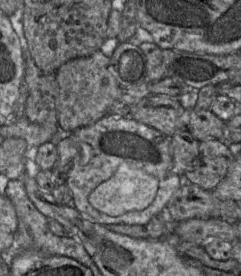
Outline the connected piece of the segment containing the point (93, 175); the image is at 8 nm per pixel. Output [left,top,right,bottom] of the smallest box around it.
[56,115,184,226]

